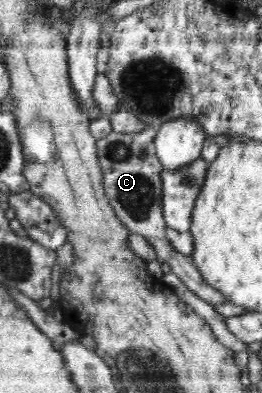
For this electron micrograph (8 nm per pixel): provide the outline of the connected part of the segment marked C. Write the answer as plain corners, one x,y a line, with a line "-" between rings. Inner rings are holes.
147,126
139,133
123,134
112,131
107,137
97,140
97,157
103,170
105,195
121,223
127,226
129,233
142,235
153,247
156,252
156,260
160,265
163,262
169,263
171,272
175,273
188,289
201,299
213,306
225,303
225,296
203,280
203,274
197,271
193,258
177,252
167,239
168,225
162,208
161,171
164,168
156,156
154,146
156,135
157,129

